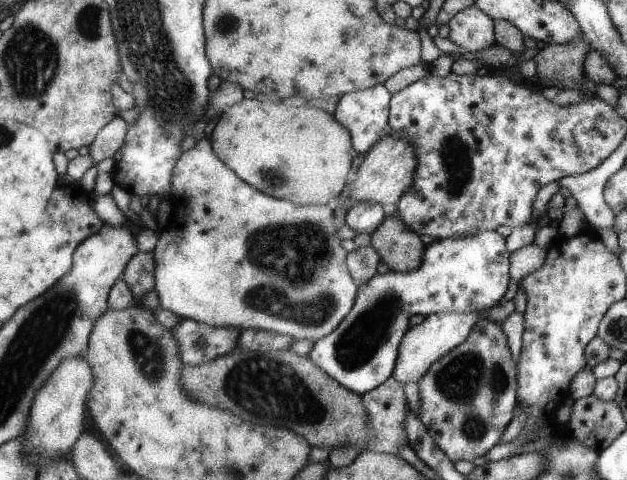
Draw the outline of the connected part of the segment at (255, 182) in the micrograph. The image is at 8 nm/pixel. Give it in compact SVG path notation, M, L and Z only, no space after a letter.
M241 98L227 106L217 118L211 131L211 149L228 168L232 169L244 182L256 190L275 199L284 199L298 206L326 205L334 203L344 184L355 150L351 145L351 135L346 127L336 122L334 115L306 104L290 108L282 102L260 102L257 99Z

